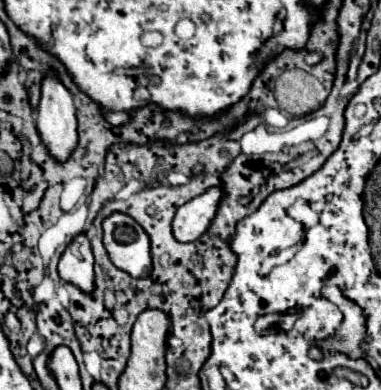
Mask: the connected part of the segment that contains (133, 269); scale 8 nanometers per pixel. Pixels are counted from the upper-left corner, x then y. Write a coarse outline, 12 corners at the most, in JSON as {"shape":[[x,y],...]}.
{"shape":[[128,215],[104,219],[110,261],[132,277],[152,273],[148,233]]}

